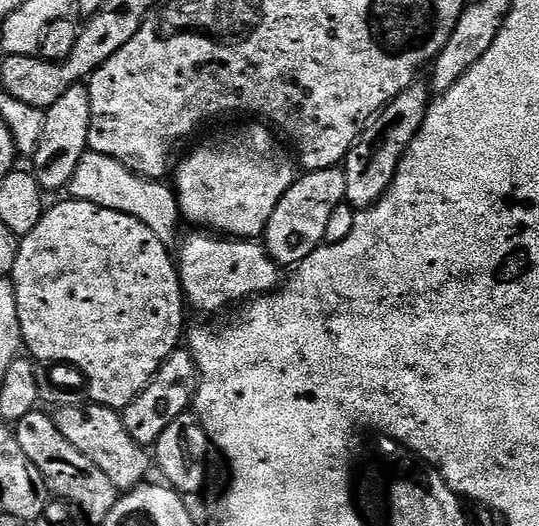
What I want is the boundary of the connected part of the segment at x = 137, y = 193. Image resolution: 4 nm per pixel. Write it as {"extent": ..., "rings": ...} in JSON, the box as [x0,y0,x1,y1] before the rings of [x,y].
{"extent":[68,153,180,248],"rings":[[[87,153],[76,164],[76,172],[72,176],[68,187],[71,199],[79,202],[91,202],[100,208],[108,208],[116,212],[124,212],[140,224],[152,228],[156,240],[170,248],[179,241],[178,222],[180,211],[178,208],[178,195],[165,181],[153,178],[142,178],[134,174],[127,166],[120,164],[120,160],[112,160],[112,156],[100,156]]]}

